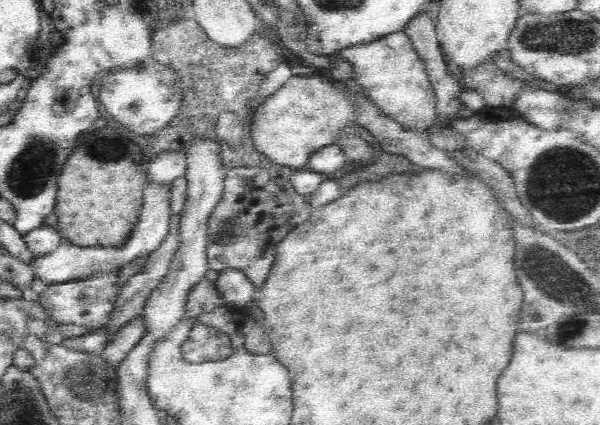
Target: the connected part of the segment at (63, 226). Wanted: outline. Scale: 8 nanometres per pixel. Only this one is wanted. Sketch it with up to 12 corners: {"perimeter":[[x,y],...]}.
{"perimeter":[[109,126],[88,128],[54,208],[75,246],[123,246],[149,158]]}

